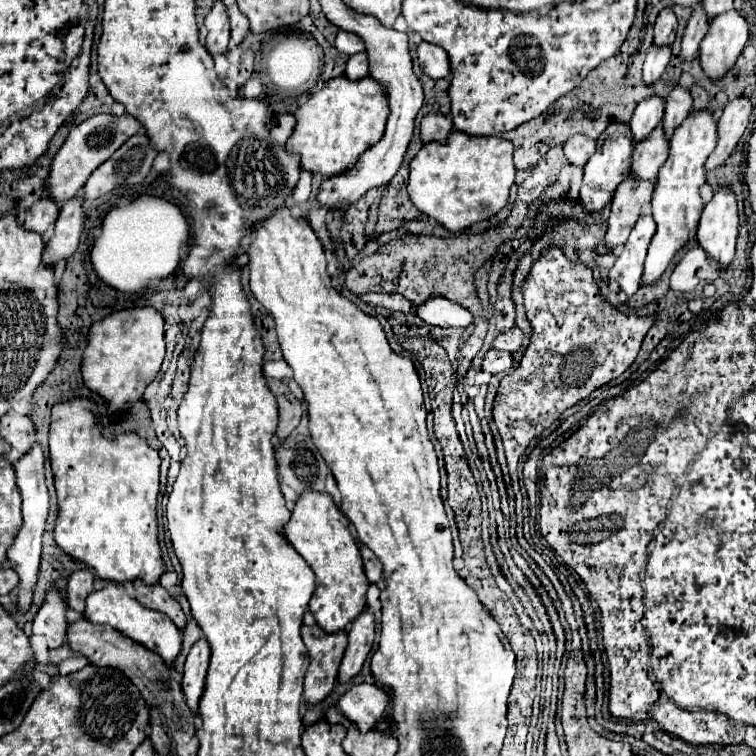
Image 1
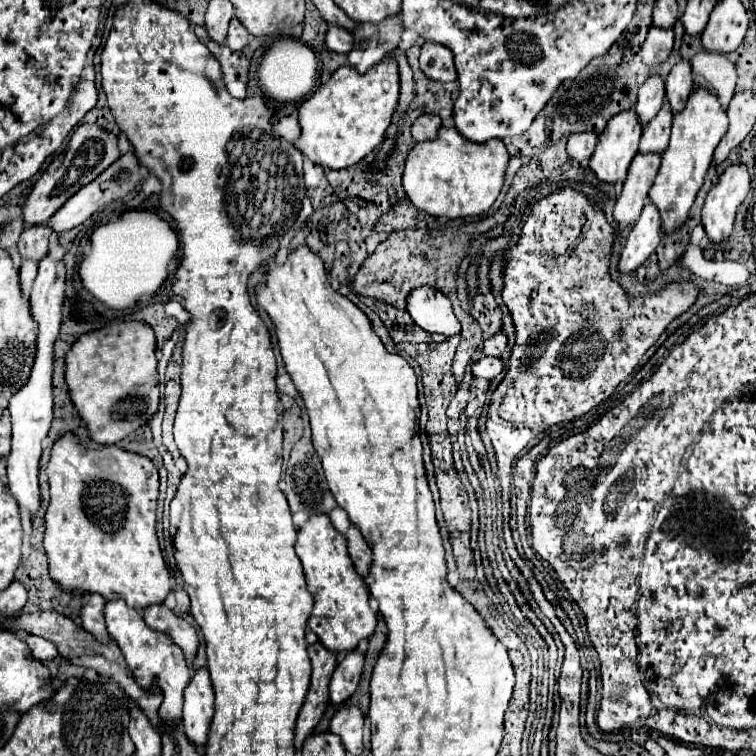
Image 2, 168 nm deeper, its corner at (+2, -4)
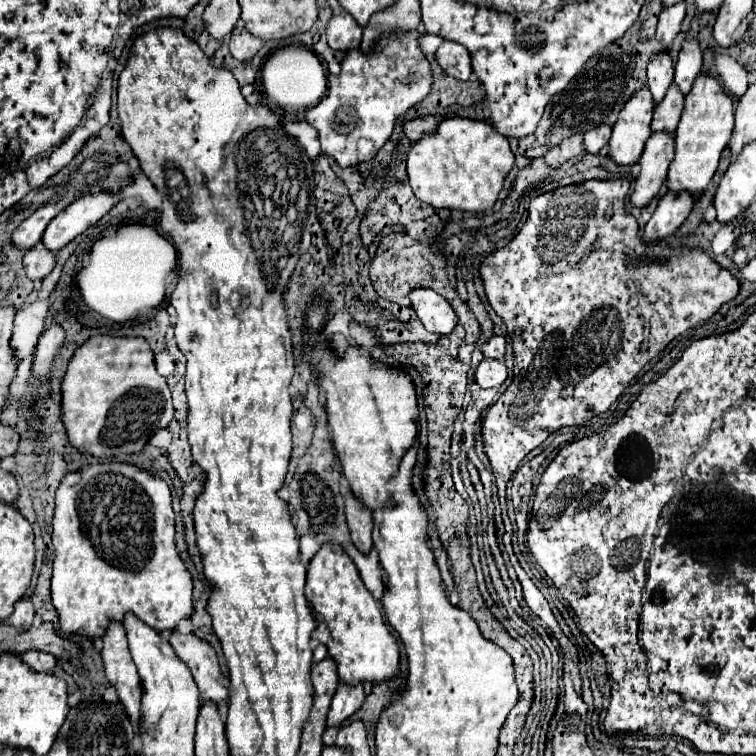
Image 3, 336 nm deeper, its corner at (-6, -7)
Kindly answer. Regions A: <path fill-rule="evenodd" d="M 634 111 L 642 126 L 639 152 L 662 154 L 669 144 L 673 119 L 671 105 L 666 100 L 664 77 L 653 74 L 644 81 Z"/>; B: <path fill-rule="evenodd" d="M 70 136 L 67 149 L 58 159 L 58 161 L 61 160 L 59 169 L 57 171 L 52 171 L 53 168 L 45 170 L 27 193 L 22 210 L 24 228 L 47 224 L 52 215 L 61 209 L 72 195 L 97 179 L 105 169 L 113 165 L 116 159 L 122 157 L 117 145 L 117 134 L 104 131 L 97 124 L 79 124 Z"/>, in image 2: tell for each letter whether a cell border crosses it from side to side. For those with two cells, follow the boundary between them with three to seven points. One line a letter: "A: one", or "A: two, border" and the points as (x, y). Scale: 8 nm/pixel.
A: two, border (665, 99), (658, 111), (642, 126)
B: one

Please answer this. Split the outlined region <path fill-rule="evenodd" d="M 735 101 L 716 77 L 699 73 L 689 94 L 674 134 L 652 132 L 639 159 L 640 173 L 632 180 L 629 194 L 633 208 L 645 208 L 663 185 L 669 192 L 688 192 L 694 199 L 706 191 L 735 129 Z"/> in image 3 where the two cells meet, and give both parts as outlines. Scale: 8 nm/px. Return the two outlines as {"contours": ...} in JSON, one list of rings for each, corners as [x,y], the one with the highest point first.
{"contours":[[[[699,73],[691,91],[685,95],[683,113],[674,130],[674,158],[664,182],[669,192],[688,192],[696,199],[706,191],[718,168],[721,152],[728,147],[735,129],[734,109],[734,99],[716,77]]],[[[652,132],[639,159],[640,173],[632,180],[629,194],[633,208],[645,208],[655,198],[667,179],[674,158],[674,134]]]]}

